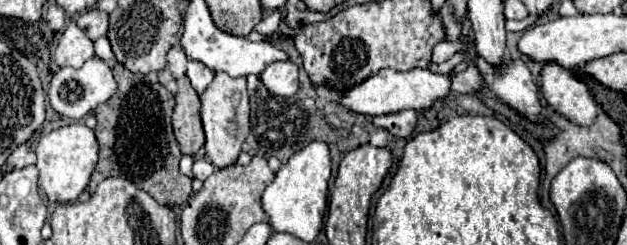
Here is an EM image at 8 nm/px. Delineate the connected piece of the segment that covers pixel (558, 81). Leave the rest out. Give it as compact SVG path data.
M545 65L541 71L541 93L547 105L579 127L589 127L599 115L599 107L589 95L585 83L559 65Z

